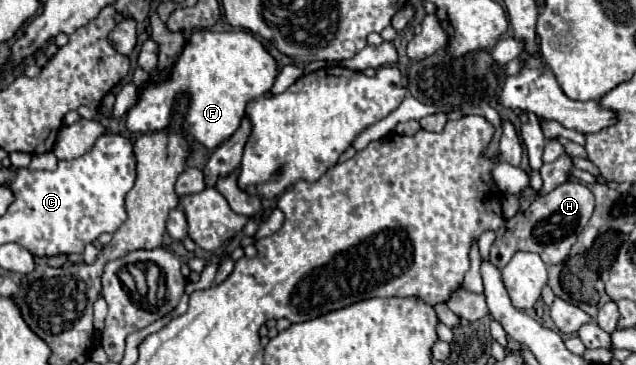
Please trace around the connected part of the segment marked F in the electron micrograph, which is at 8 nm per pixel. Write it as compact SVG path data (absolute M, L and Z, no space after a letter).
M197 30L189 36L185 50L175 64L173 76L163 84L149 82L143 86L139 102L127 112L127 128L139 134L167 128L173 98L177 98L181 92L189 92L191 104L183 126L199 144L207 148L217 148L235 134L247 104L269 92L277 76L279 66L275 58L253 34L245 30Z

